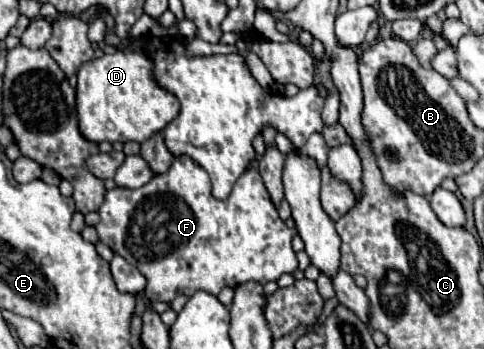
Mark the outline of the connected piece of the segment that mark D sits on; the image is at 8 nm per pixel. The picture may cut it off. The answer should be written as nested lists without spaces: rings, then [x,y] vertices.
[[[117,51],[81,65],[77,73],[77,117],[85,139],[93,143],[143,143],[179,115],[179,101],[155,83],[151,67],[151,59],[139,51]]]

